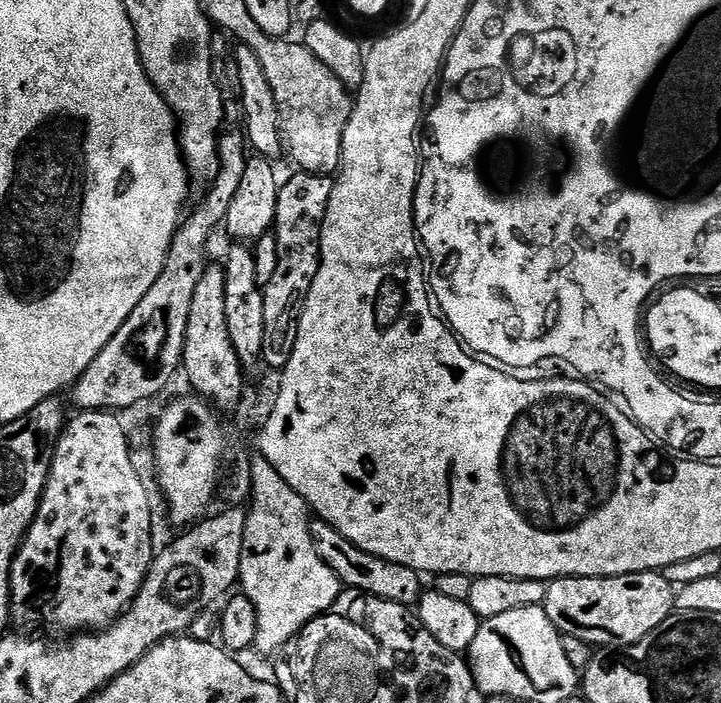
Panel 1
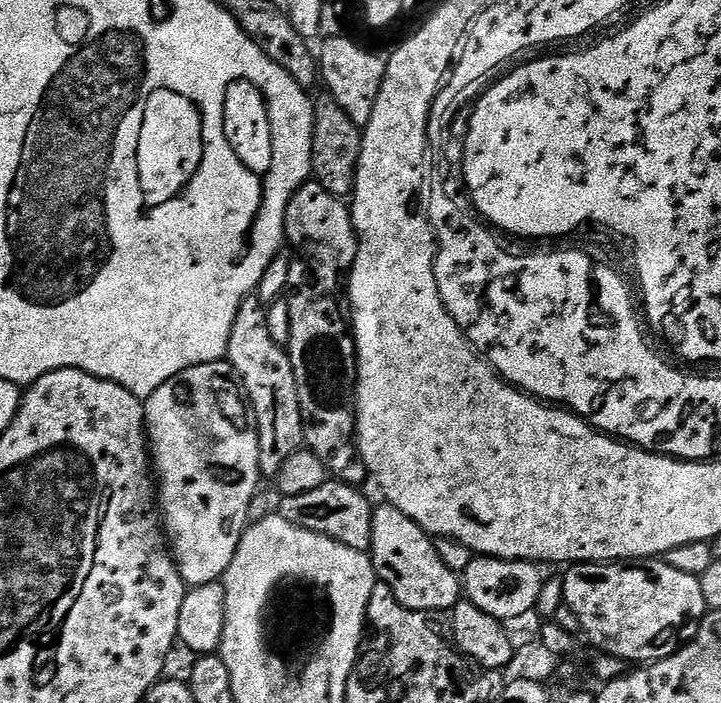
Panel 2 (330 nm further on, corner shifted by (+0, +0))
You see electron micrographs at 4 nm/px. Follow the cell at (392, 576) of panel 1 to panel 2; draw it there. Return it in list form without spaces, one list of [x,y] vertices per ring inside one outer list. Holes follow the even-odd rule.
[[[332,478],[328,483],[318,486],[318,490],[310,490],[306,494],[283,497],[279,502],[279,515],[286,518],[286,522],[296,524],[299,528],[305,528],[311,532],[317,532],[323,536],[329,536],[331,540],[342,542],[359,552],[368,552],[372,546],[372,513],[374,504],[360,493],[359,487],[351,484],[341,484],[339,480]]]

